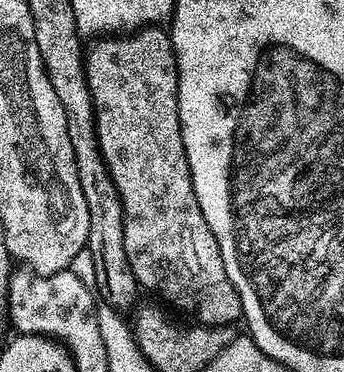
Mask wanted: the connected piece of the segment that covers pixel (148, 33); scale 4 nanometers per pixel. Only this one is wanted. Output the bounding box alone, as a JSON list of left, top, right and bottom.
[84,27,242,327]

